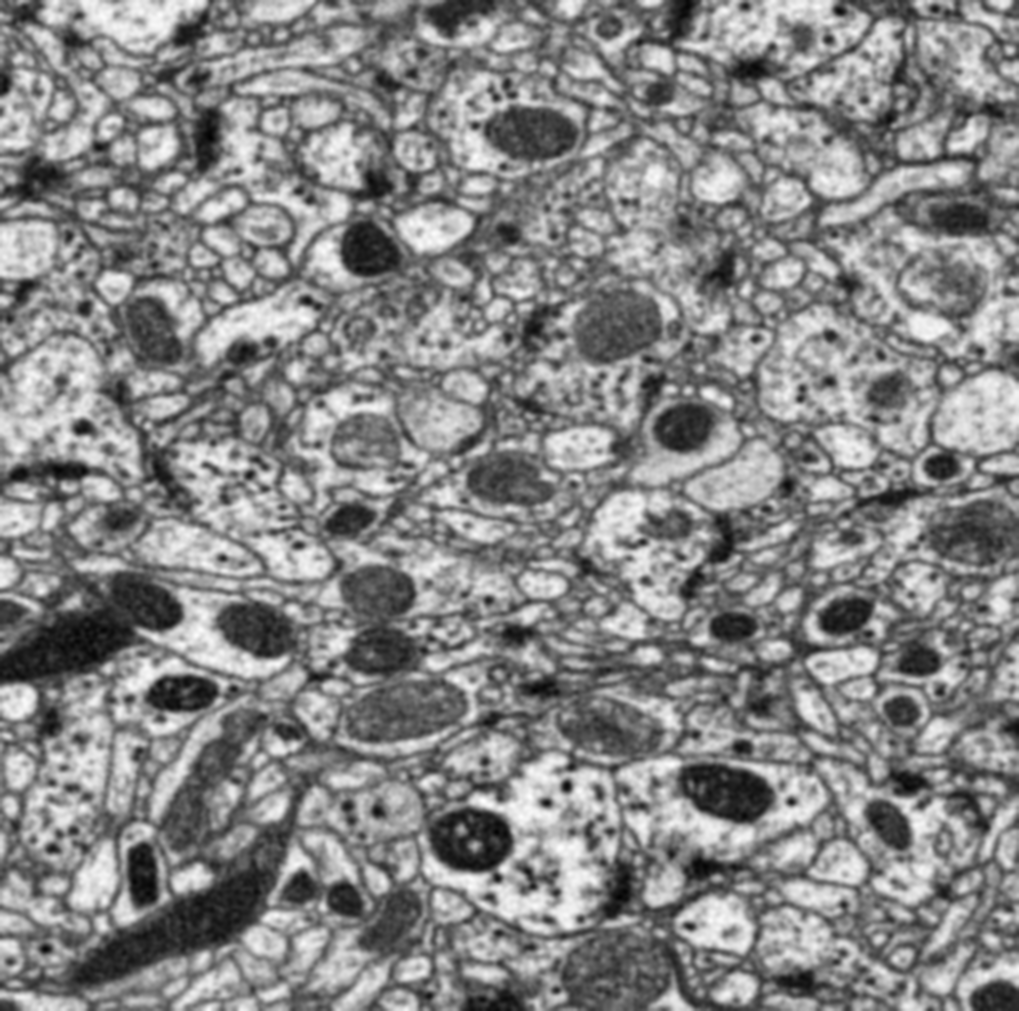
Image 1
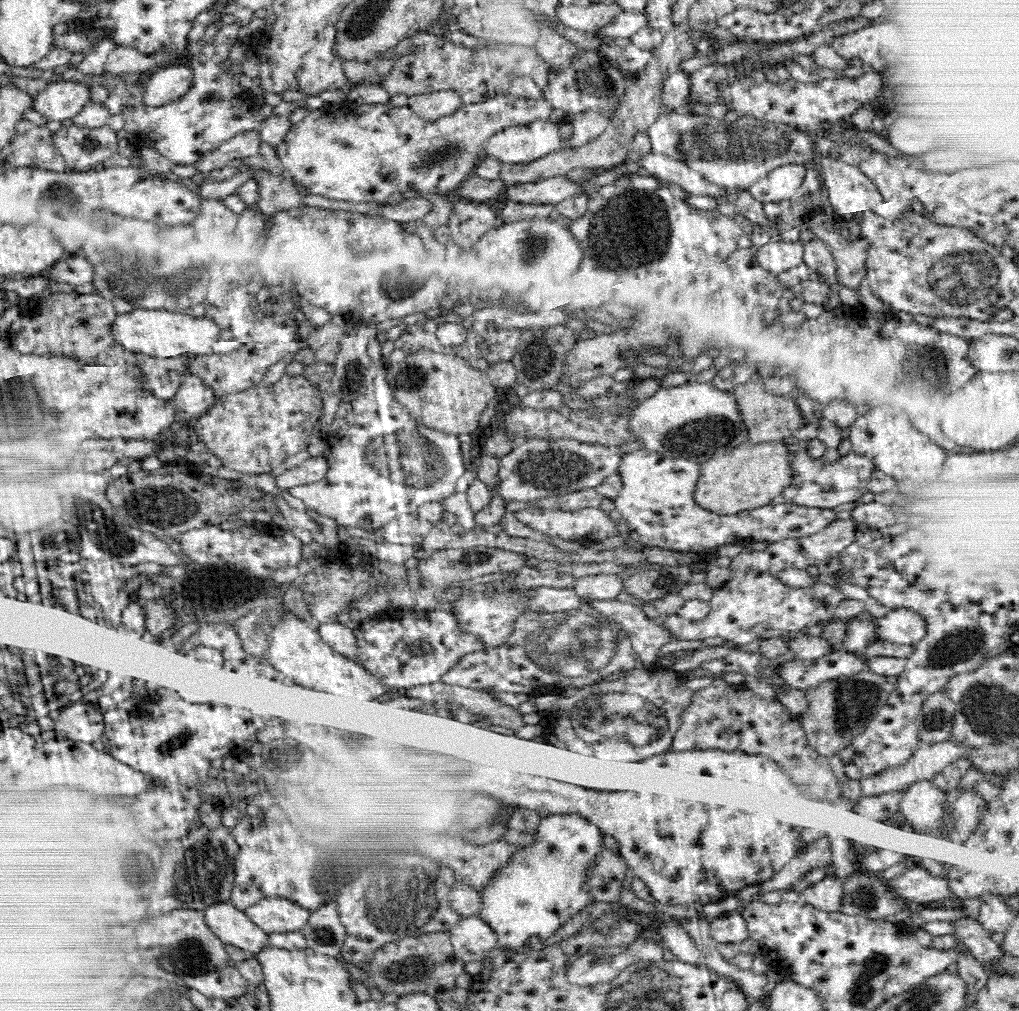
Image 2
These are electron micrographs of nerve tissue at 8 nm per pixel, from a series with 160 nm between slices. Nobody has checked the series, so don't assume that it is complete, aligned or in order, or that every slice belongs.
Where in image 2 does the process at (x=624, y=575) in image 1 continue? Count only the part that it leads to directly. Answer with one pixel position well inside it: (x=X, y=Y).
(x=658, y=496)

